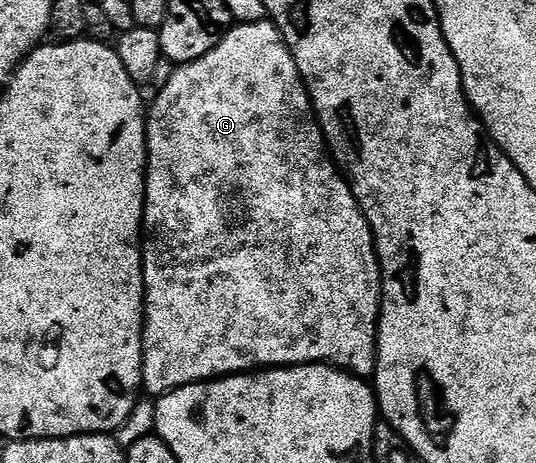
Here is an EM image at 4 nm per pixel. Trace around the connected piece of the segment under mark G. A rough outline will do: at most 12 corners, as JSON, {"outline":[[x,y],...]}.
{"outline":[[271,20],[146,113],[144,379],[376,372],[380,259]]}

